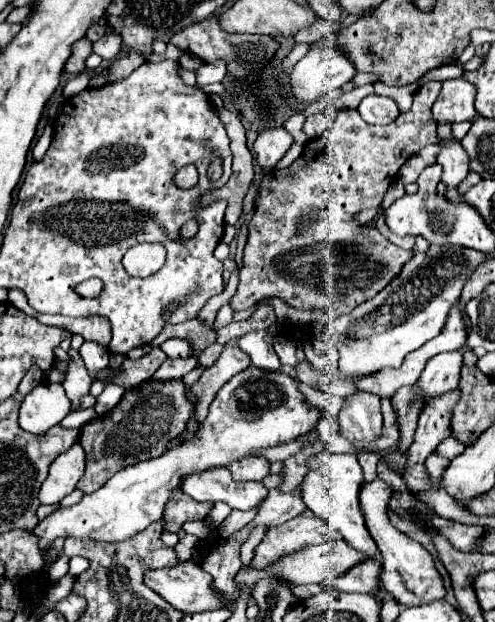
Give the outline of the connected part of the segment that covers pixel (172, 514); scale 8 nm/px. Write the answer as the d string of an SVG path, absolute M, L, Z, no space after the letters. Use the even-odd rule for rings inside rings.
M175 491L165 507L165 519L167 519L167 531L177 533L181 525L189 519L205 519L207 513L211 511L213 503L197 503L191 501L183 491Z

